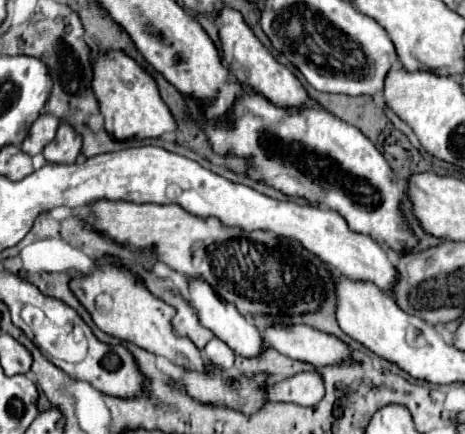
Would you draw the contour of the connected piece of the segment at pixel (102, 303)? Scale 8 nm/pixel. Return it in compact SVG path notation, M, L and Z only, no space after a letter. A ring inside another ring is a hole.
M108 257L96 263L96 271L92 275L84 275L72 279L70 289L74 291L76 299L88 309L92 321L98 329L122 339L130 341L154 355L166 357L170 363L186 369L186 371L206 371L206 363L200 355L200 349L190 341L172 331L170 319L174 317L174 307L156 299L130 271L112 265Z

